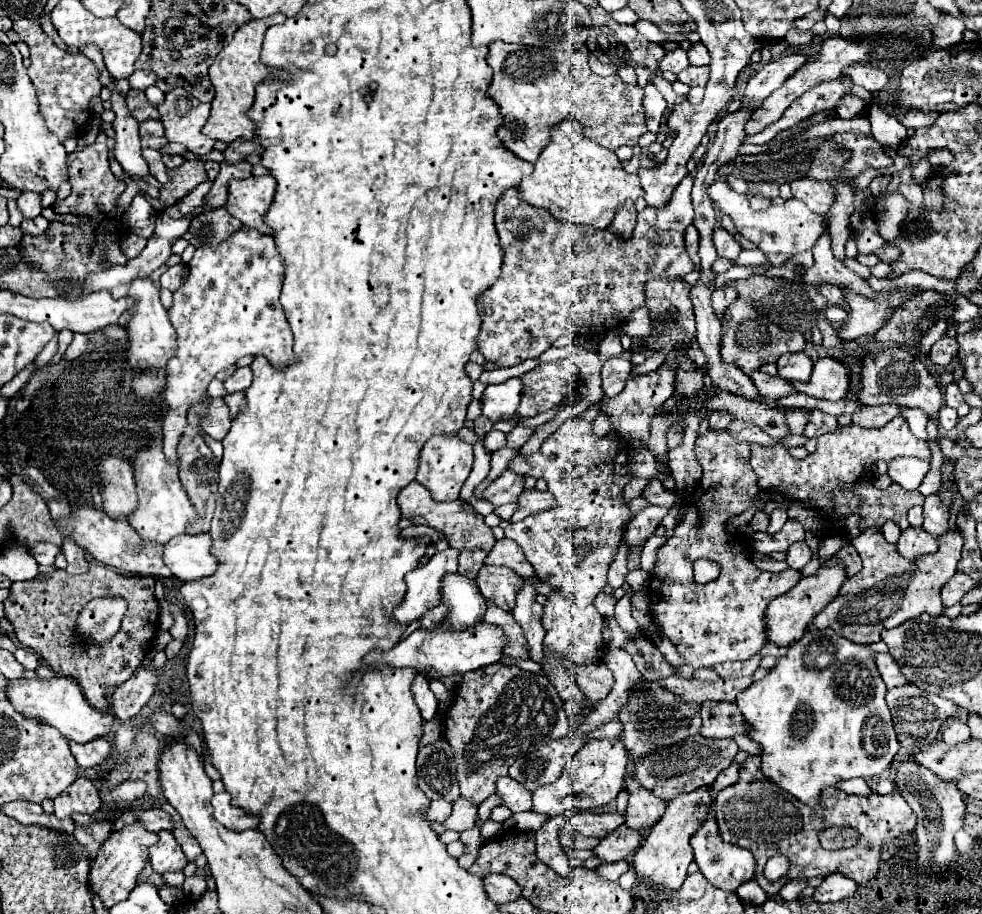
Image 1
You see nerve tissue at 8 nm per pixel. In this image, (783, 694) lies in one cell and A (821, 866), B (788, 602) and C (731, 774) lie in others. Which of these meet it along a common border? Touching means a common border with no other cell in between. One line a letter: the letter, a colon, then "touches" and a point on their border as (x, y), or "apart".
A: touches (788, 791)
B: touches (798, 639)
C: apart

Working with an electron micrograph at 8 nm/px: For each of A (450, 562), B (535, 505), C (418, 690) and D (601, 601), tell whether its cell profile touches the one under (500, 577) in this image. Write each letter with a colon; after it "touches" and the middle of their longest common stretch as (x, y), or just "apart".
A: apart
B: apart
C: apart
D: apart

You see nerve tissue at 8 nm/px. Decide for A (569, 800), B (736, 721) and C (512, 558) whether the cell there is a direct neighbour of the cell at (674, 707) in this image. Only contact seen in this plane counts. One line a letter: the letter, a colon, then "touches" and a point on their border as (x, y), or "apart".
A: touches (627, 753)
B: touches (701, 719)
C: apart

